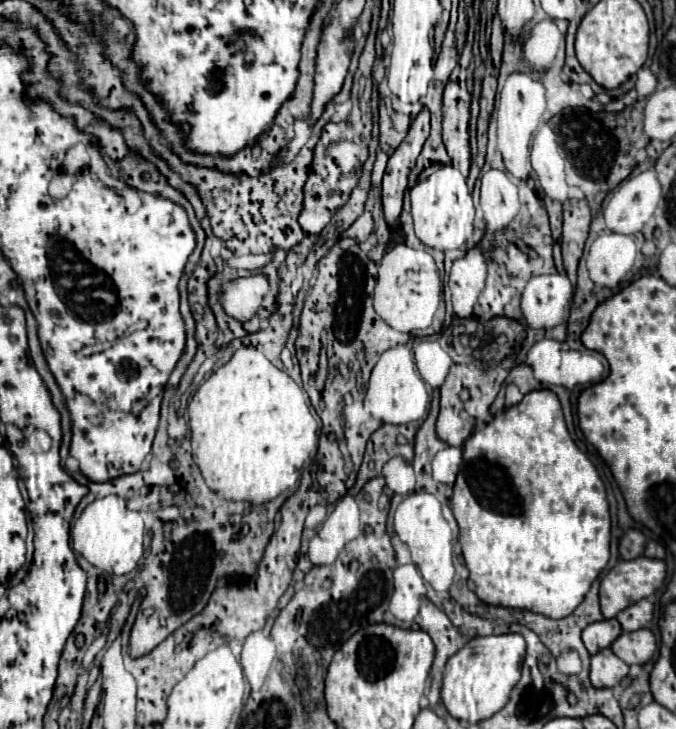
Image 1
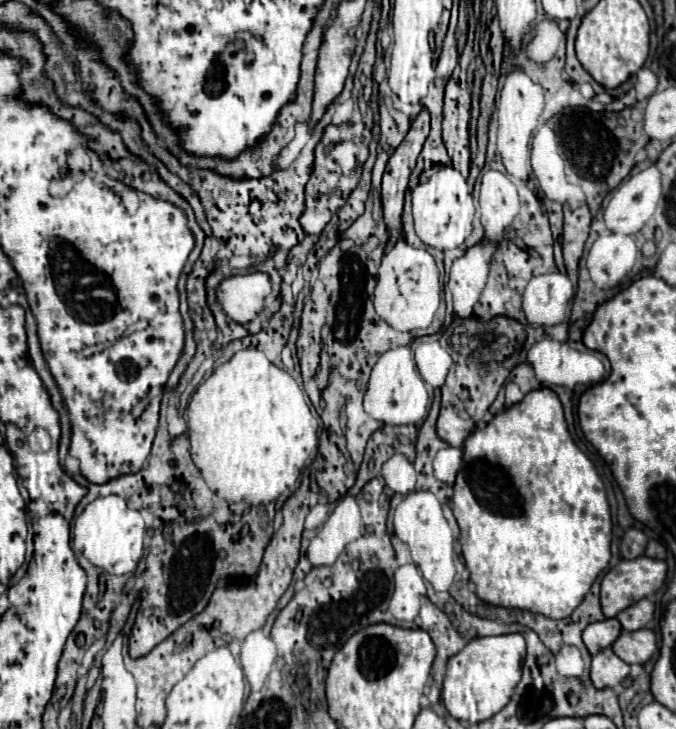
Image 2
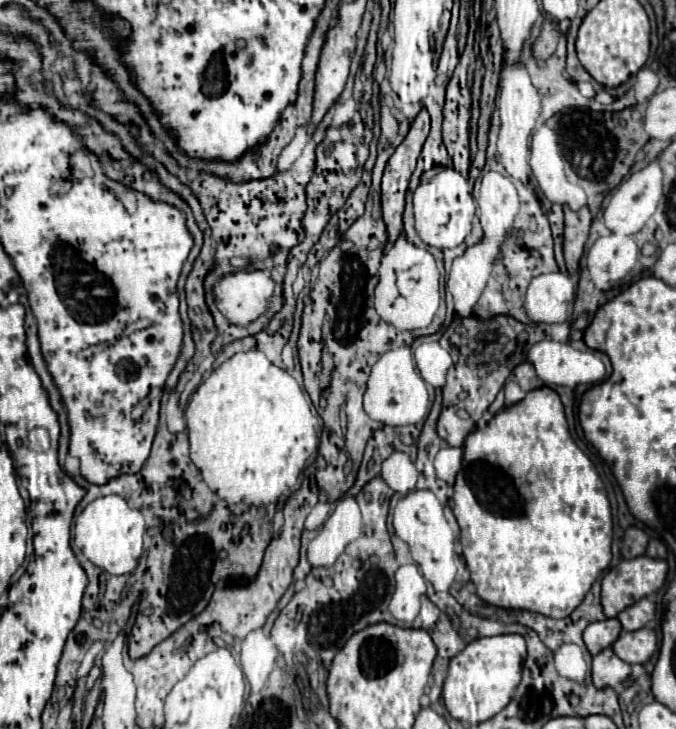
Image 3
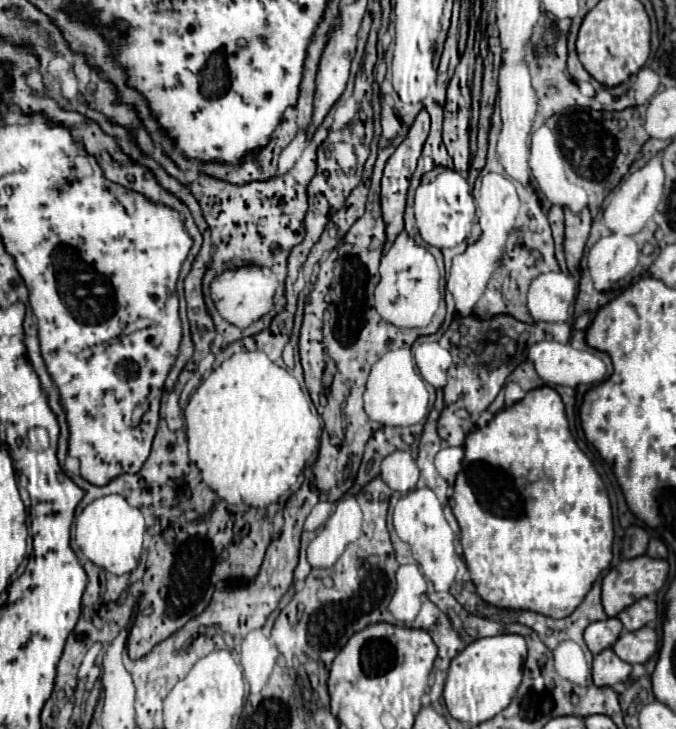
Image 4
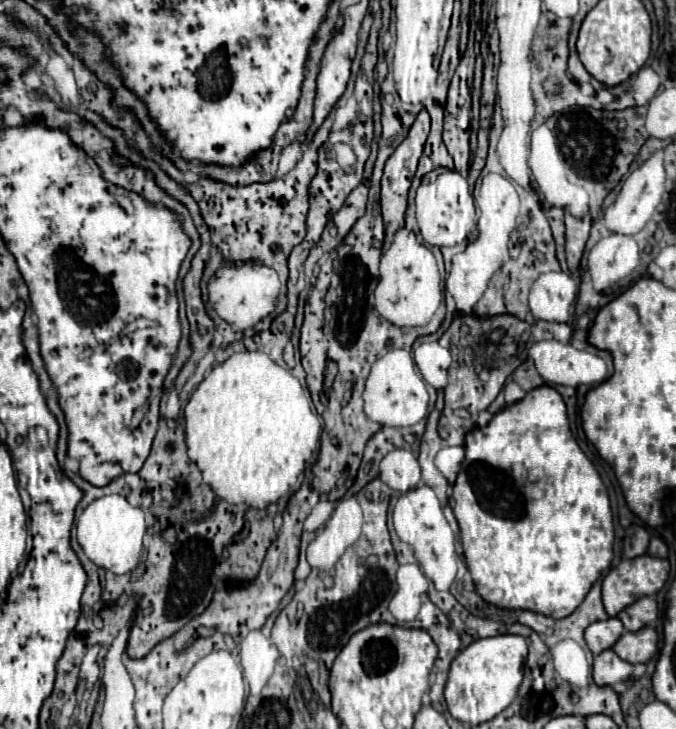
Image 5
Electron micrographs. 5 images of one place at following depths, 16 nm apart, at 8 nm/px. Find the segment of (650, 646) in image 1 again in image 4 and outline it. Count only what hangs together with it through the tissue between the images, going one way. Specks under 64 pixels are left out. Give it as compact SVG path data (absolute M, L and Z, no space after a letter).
M640 628L636 632L622 632L612 650L630 664L648 662L658 650L658 636L652 628Z

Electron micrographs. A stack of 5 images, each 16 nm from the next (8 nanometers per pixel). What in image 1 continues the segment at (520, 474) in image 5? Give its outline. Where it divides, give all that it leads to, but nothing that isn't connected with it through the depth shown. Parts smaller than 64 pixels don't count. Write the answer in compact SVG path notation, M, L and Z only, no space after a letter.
M544 388L496 414L486 428L464 442L464 460L456 476L452 512L460 526L462 556L476 586L476 596L492 606L530 610L548 618L564 618L584 600L588 588L610 560L610 508L604 484L568 434L558 396Z

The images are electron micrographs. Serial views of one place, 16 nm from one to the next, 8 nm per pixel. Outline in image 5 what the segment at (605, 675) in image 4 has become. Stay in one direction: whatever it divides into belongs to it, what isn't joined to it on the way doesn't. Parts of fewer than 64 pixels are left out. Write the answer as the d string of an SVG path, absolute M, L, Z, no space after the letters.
M604 650L594 658L594 682L598 686L612 686L616 682L628 680L634 666L620 656L616 656L614 650Z

